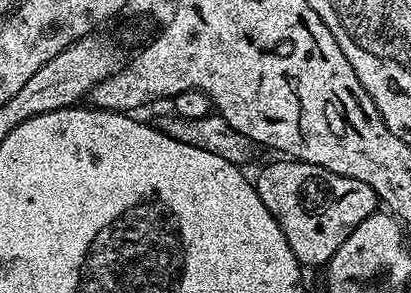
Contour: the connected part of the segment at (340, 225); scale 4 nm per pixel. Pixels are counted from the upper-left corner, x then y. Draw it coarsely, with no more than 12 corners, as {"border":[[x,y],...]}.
{"border":[[289,157],[254,175],[300,267],[326,267],[380,200]]}

